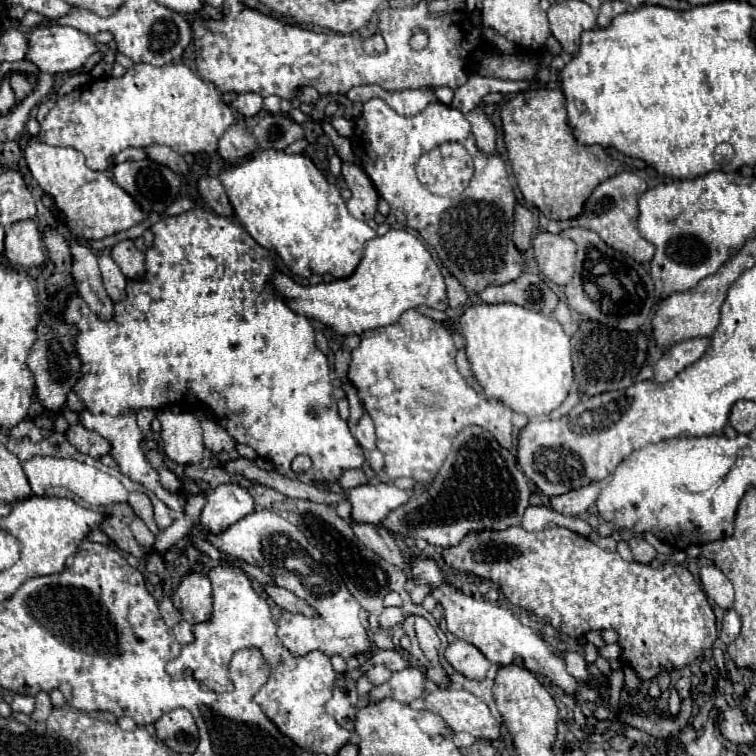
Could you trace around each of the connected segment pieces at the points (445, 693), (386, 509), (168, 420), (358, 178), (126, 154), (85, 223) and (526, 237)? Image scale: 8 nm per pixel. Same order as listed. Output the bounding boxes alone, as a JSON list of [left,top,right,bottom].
[[424,688,500,740],[348,484,408,524],[156,408,204,464],[342,162,378,220],[114,148,146,164],[24,138,148,240],[512,202,534,252]]

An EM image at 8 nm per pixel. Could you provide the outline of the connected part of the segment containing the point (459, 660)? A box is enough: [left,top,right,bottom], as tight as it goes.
[444,640,490,680]

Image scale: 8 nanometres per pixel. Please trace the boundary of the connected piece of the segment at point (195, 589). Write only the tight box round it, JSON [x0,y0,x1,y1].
[172,574,212,622]

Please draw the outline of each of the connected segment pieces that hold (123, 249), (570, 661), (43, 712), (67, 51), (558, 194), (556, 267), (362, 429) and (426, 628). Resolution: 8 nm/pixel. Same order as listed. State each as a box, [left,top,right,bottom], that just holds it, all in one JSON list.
[[112,240,144,278],[564,652,590,680],[36,692,52,718],[26,24,102,74],[502,88,622,220],[532,232,576,286],[354,414,376,452],[404,616,450,688]]

